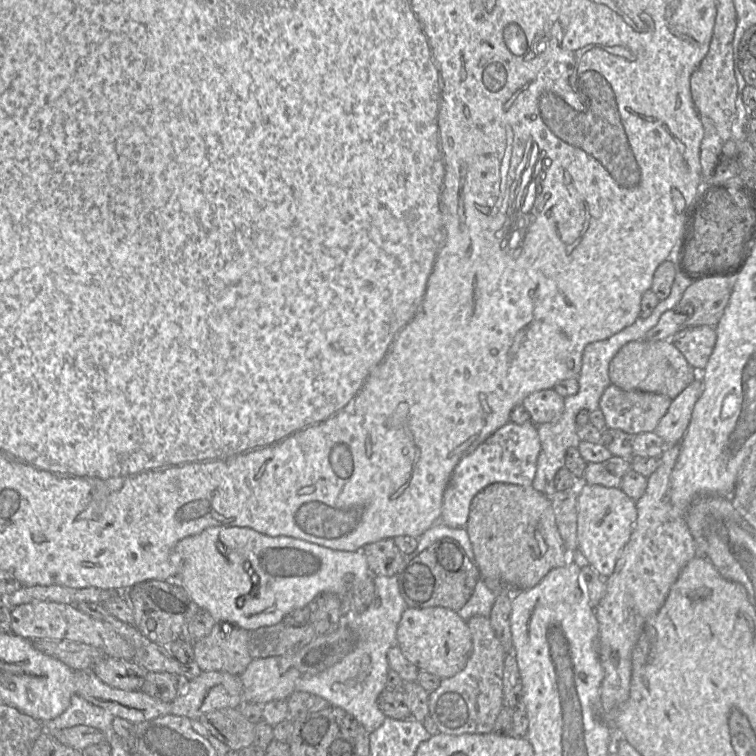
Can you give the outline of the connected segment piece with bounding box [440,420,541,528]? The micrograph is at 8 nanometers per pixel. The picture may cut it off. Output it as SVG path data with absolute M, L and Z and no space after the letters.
M531 420L524 424L509 421L496 430L472 453L463 457L454 468L443 494L440 521L451 528L465 527L472 499L490 484L532 485L540 450L537 426Z

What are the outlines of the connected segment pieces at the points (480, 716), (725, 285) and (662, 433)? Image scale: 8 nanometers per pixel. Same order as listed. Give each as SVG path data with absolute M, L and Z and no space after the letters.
M473 616L467 621L472 639L472 653L462 671L441 680L439 687L429 693L429 715L440 733L448 735L487 734L493 732L496 718L503 708L503 669L506 651L497 638L489 617Z
M712 275L694 281L684 291L678 303L690 303L694 313L684 323L684 327L716 327L728 305L732 280L736 277Z
M699 376L691 382L671 404L660 419L654 432L667 446L679 444L690 423L695 403L703 392L703 382Z

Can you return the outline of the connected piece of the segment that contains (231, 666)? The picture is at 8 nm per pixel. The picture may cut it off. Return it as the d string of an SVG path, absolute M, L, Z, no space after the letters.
M217 623L204 638L192 642L194 661L202 672L218 671L240 675L253 660L249 653L250 631Z

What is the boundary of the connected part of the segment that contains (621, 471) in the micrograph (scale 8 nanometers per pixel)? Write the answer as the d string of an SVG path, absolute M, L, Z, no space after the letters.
M612 455L603 462L587 463L580 483L620 488L623 476L630 469L630 459Z

